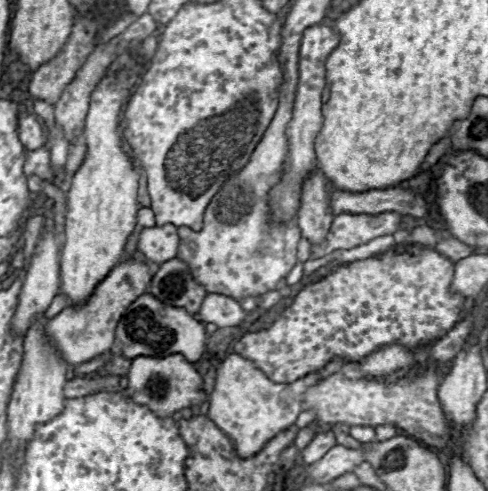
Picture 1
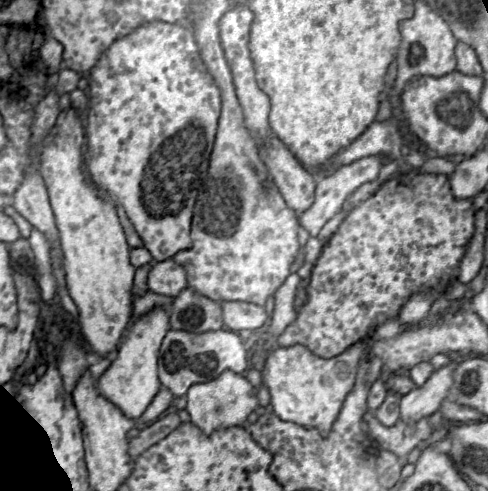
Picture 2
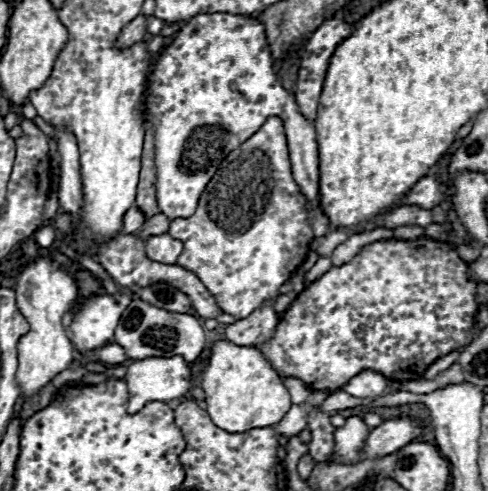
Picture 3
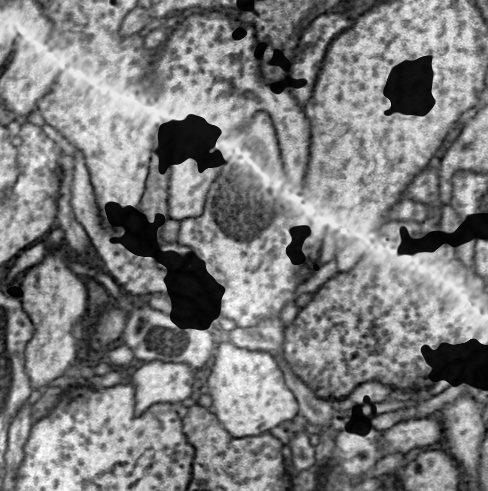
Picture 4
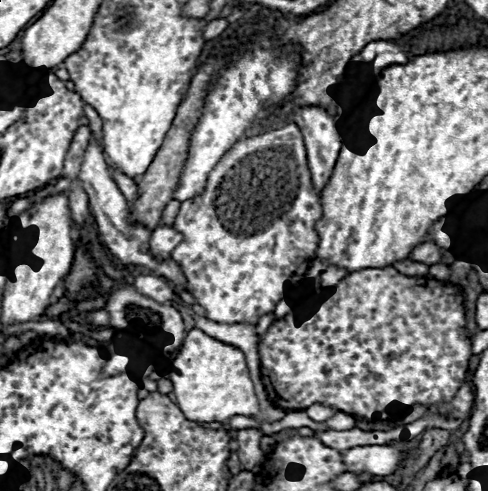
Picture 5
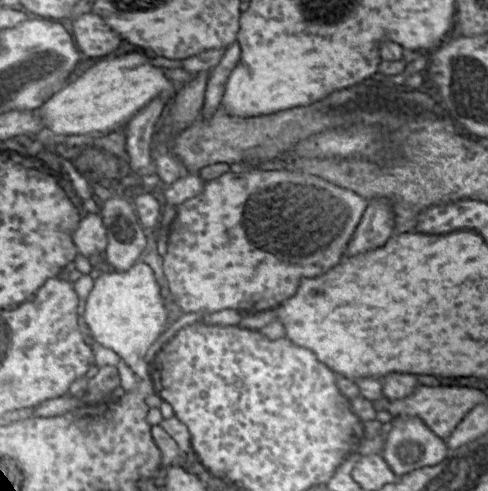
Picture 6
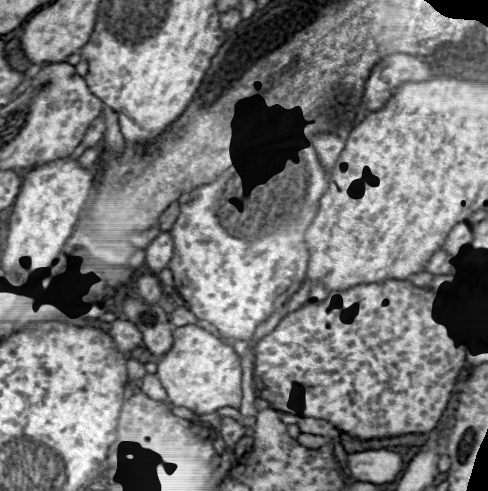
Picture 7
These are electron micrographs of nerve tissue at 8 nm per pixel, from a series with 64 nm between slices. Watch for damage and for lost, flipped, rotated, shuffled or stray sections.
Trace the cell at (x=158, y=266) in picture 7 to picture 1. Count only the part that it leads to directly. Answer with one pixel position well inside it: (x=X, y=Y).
(x=159, y=244)

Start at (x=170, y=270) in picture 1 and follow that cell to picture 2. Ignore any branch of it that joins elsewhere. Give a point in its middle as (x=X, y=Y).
(x=193, y=313)

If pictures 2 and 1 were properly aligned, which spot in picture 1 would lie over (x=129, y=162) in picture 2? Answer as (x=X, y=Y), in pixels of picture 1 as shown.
(x=170, y=124)

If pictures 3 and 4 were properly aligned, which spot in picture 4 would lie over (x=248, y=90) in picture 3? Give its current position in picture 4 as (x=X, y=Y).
(x=240, y=86)

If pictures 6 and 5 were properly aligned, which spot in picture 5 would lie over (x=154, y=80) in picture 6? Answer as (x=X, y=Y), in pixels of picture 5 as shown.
(x=62, y=199)

